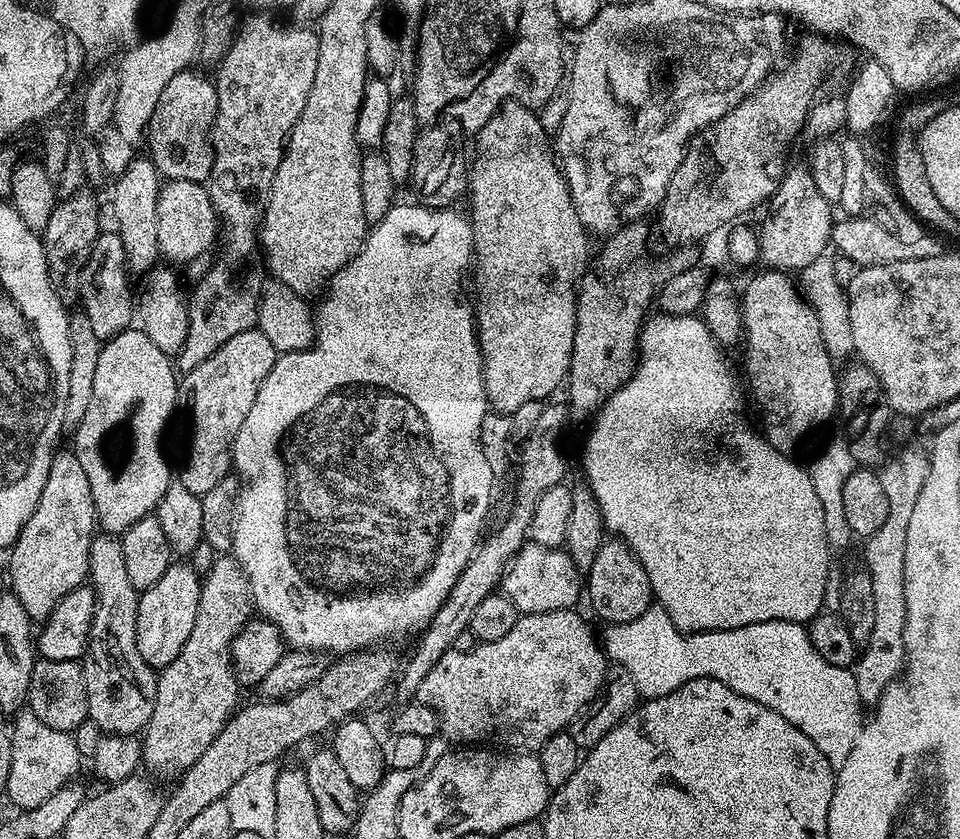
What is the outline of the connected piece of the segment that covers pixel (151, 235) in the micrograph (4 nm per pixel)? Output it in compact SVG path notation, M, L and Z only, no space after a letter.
M137 158L118 177L112 188L112 216L116 219L114 231L122 238L122 250L126 250L128 271L133 277L143 277L157 267L161 259L158 246L158 194L162 187L162 177L156 171L156 163L151 158Z

